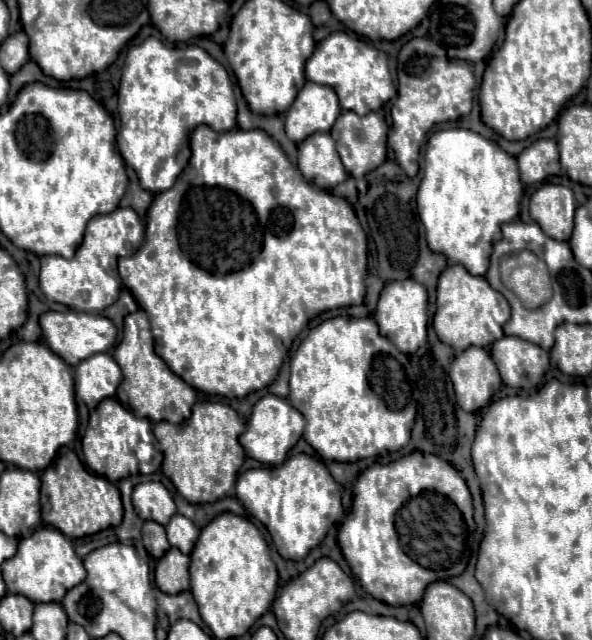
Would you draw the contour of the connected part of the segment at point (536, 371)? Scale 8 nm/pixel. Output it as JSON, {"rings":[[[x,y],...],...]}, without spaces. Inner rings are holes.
{"rings":[[[520,337],[498,339],[492,345],[490,355],[498,365],[504,385],[518,389],[536,387],[550,365],[550,361],[544,359],[544,351],[538,345]]]}

